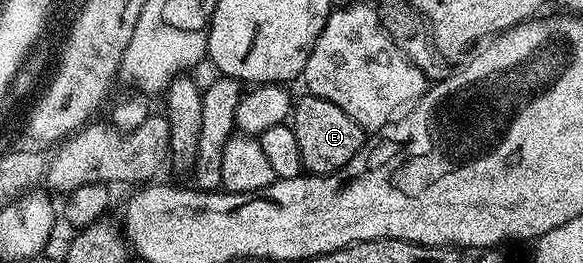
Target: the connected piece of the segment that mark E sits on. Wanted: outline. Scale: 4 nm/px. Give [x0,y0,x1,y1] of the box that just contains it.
[292,93,364,176]

